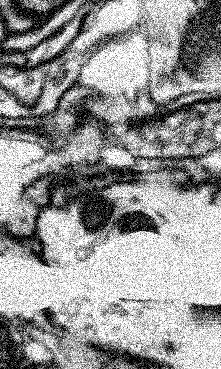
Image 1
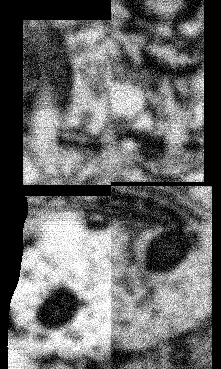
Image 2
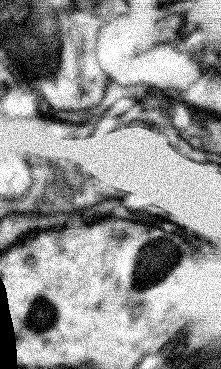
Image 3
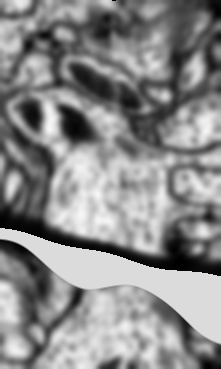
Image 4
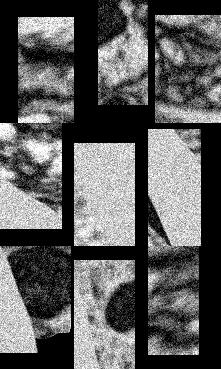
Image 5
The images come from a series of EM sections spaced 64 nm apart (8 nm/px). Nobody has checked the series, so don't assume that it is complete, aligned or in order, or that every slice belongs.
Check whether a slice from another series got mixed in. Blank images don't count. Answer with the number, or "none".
4

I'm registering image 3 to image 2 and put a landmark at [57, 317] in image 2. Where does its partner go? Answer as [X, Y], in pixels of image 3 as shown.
[38, 328]

